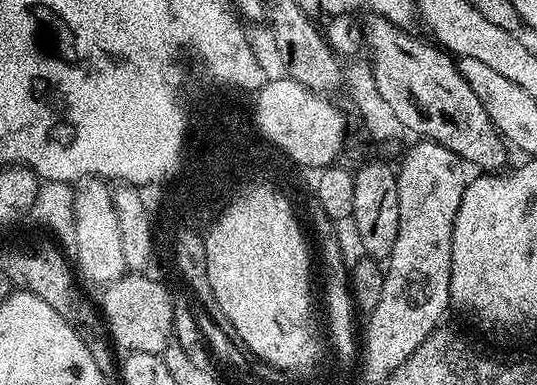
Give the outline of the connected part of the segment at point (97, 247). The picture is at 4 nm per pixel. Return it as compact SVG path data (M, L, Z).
M103 181L84 182L74 192L73 220L75 219L76 255L74 258L77 260L78 270L80 272L83 270L93 282L99 283L98 285L117 281L128 270L121 245L121 228L114 209L112 192L112 188Z

